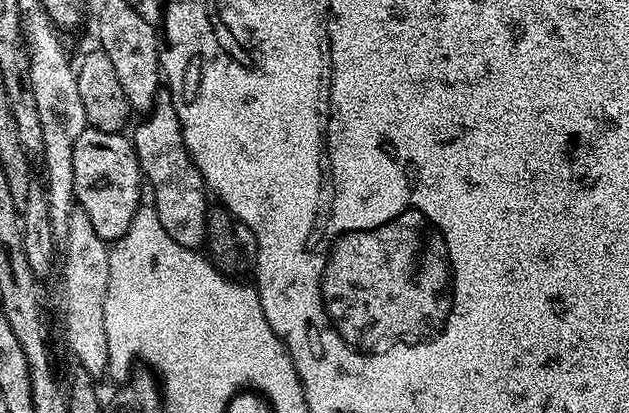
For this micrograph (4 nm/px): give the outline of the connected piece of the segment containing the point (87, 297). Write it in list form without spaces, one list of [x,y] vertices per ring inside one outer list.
[[[75,206],[72,217],[70,220],[68,220],[68,237],[66,240],[64,240],[64,247],[66,247],[66,261],[63,263],[63,265],[61,262],[60,271],[62,267],[62,295],[64,297],[64,327],[66,329],[66,347],[71,351],[72,354],[74,354],[74,359],[76,362],[78,362],[77,366],[81,368],[81,370],[87,371],[88,374],[95,377],[101,377],[101,375],[105,376],[110,366],[110,362],[108,361],[108,333],[104,333],[104,297],[108,297],[108,257],[110,256],[110,247],[108,246],[107,240],[102,239],[100,235],[96,233],[96,229],[92,226],[92,221],[88,221],[88,213],[84,213],[84,209],[80,206]]]

